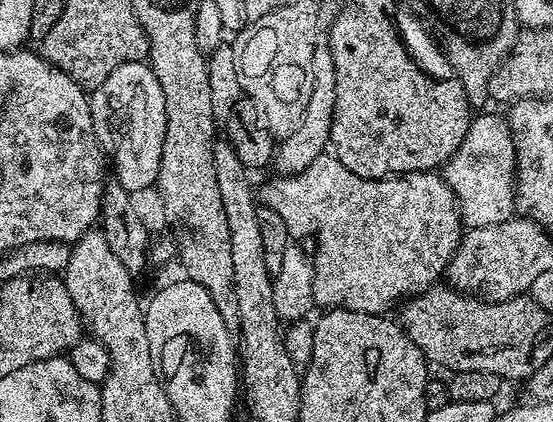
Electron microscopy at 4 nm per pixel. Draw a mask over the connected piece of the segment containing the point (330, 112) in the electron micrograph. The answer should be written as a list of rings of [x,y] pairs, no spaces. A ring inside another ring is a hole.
[[[326,41],[315,43],[313,52],[313,92],[309,92],[309,104],[305,104],[303,118],[299,127],[291,135],[278,143],[277,153],[273,159],[276,175],[305,172],[313,160],[317,160],[328,149],[331,140],[331,125],[335,119],[335,101],[337,100],[337,76],[333,68],[333,52]]]

